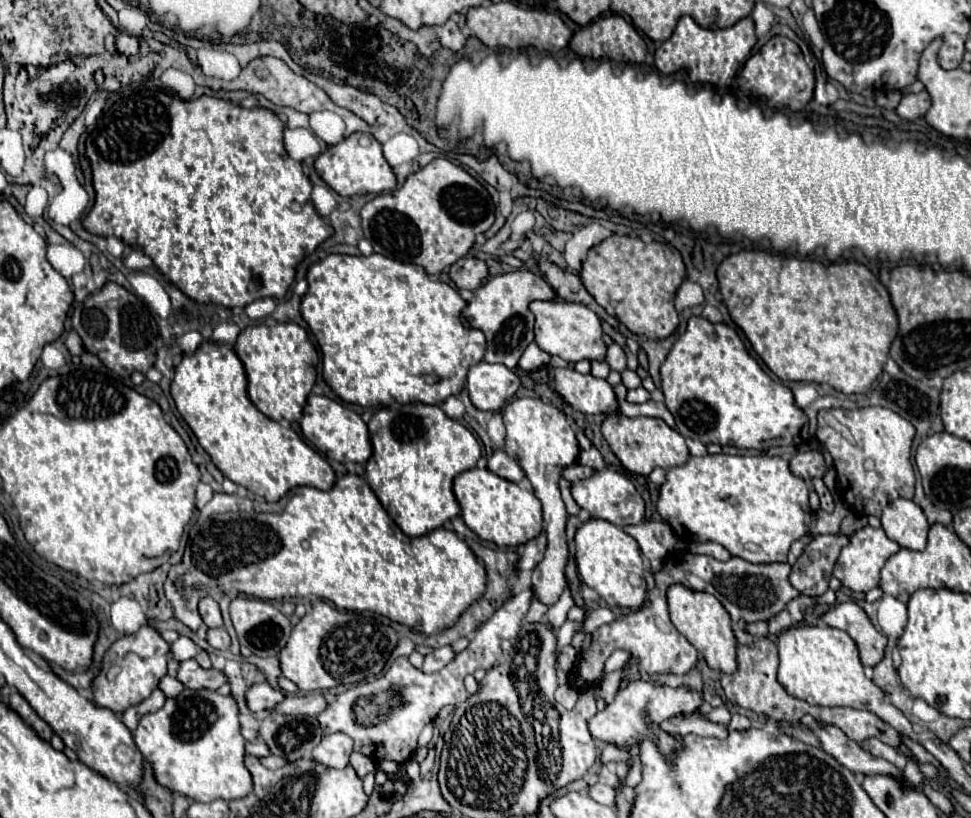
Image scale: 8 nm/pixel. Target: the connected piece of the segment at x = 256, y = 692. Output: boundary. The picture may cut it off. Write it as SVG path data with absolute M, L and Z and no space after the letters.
M255 683L247 689L247 707L253 711L253 713L263 713L267 709L273 709L285 695L279 691L279 689L273 689L269 687L267 683Z

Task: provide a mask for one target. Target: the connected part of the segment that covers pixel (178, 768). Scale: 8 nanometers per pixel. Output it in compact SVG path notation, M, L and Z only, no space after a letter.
M185 689L177 699L167 699L161 711L143 715L133 739L153 767L159 785L193 801L231 801L251 793L251 775L243 765L245 739L239 733L237 715L231 695Z

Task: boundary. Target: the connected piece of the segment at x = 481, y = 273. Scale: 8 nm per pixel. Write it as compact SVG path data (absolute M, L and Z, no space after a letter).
M463 257L451 265L449 277L457 285L457 289L475 291L487 279L487 263L475 257Z

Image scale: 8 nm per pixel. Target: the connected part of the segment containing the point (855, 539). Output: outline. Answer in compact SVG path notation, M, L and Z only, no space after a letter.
M863 527L861 531L857 531L853 537L851 537L851 543L845 545L841 549L841 555L835 563L835 569L833 569L833 575L845 585L849 587L851 591L863 591L867 593L869 589L877 587L879 585L879 571L883 569L885 561L895 555L901 547L891 541L883 529L873 529L873 527Z

